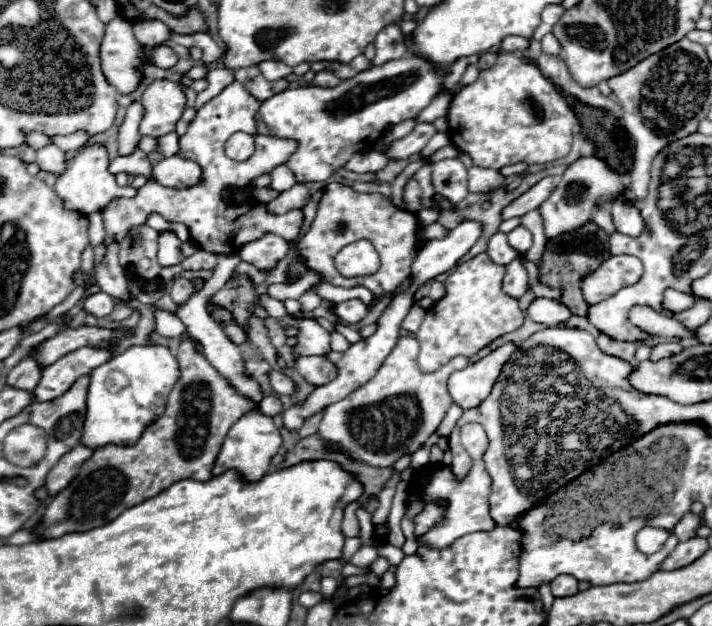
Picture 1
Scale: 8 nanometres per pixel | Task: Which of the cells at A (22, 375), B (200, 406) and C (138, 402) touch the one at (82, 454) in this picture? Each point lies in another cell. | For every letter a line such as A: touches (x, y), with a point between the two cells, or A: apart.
A: apart
B: touches (75, 476)
C: touches (85, 446)

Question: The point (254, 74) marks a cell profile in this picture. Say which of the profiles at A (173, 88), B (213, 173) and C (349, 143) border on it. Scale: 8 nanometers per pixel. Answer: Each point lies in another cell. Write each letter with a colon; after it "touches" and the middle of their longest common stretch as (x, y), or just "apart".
A: apart
B: touches (248, 90)
C: touches (275, 94)

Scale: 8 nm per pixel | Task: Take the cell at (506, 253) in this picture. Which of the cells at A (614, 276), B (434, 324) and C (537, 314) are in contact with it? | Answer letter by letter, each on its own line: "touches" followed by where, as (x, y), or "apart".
A: apart
B: touches (493, 259)
C: apart

